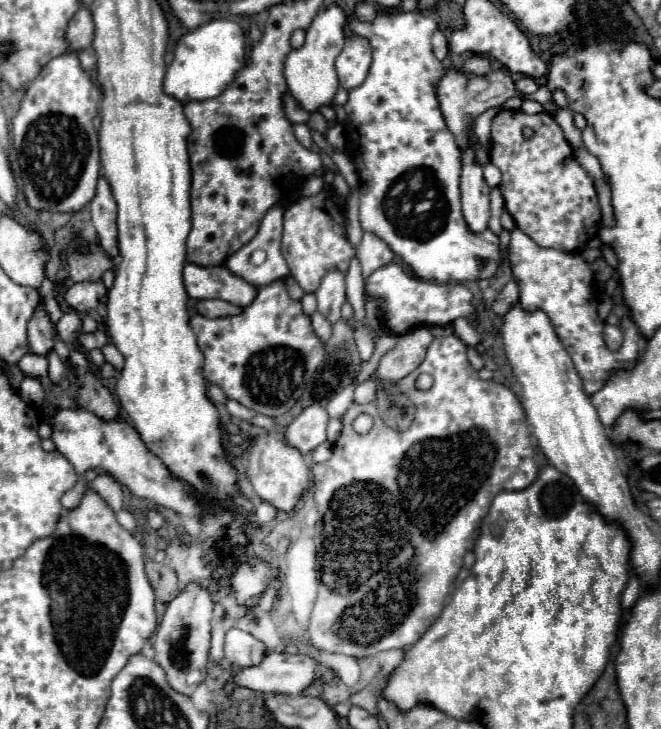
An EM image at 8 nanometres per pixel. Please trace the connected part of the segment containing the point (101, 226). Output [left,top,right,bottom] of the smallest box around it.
[90,178,118,258]

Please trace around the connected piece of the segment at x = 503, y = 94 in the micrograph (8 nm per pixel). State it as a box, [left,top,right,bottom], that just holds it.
[436,68,558,149]

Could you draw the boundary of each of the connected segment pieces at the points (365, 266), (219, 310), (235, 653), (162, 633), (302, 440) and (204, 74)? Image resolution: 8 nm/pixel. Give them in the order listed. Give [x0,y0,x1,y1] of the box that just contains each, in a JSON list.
[[358,232,394,280],[194,300,242,318],[224,628,266,668],[154,584,214,696],[286,404,330,454],[164,20,246,102]]

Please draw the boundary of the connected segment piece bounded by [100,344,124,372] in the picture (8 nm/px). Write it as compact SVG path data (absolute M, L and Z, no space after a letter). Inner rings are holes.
M106 344L106 346L102 346L100 348L102 350L102 354L104 354L104 360L114 368L114 370L122 370L122 366L124 366L124 356L116 350L116 346L114 344Z

